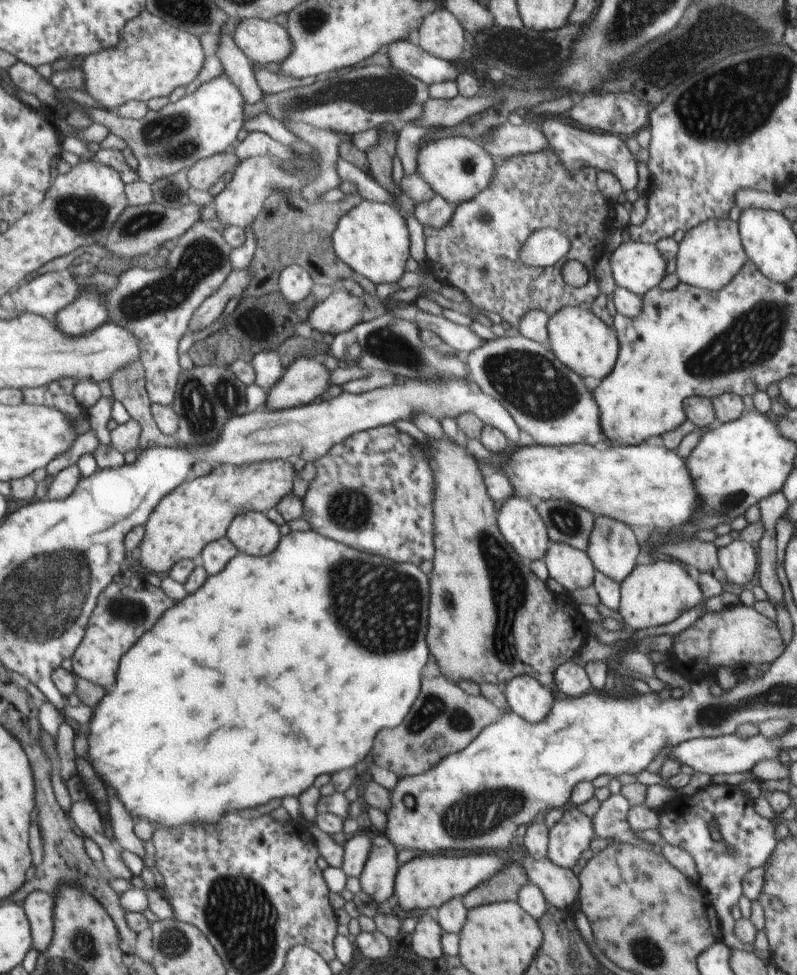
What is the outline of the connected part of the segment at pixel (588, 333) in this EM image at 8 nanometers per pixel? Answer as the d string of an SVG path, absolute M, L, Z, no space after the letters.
M562 307L558 309L547 322L549 332L549 346L554 356L562 364L573 370L578 376L605 379L614 368L619 353L617 332L606 325L591 310L579 307Z

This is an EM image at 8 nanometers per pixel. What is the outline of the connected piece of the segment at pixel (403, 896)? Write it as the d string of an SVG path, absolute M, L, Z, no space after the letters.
M476 853L469 856L446 856L420 854L410 862L399 867L395 876L394 896L398 906L410 910L428 909L434 912L439 906L454 897L463 897L483 880L489 879L506 864L514 859L514 855L506 853Z

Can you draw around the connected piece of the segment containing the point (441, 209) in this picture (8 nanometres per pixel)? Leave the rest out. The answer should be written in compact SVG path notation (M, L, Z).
M435 194L432 200L416 204L412 216L416 217L425 231L434 229L442 231L455 214L454 208L454 205Z

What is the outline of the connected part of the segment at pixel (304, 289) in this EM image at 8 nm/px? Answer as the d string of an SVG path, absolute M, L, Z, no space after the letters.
M288 264L279 274L279 290L290 303L304 300L312 292L314 281L300 265Z

